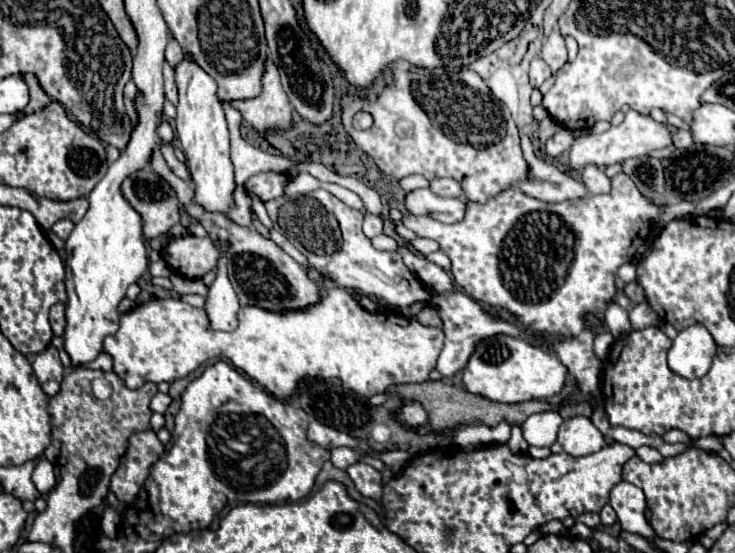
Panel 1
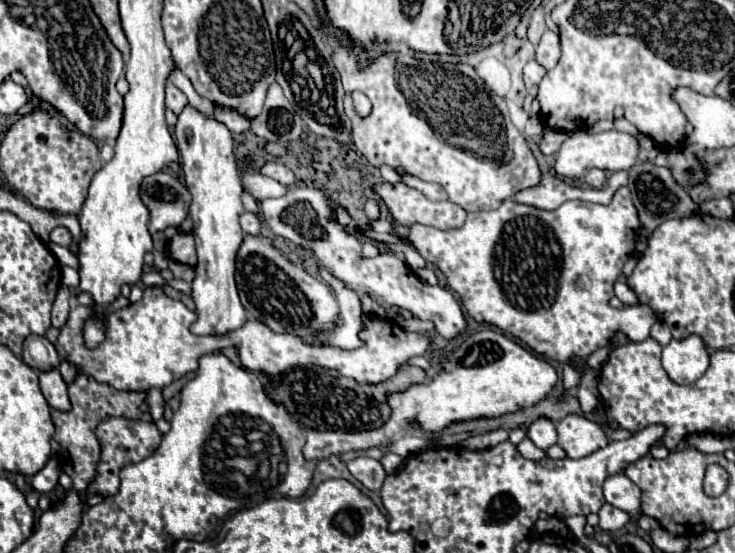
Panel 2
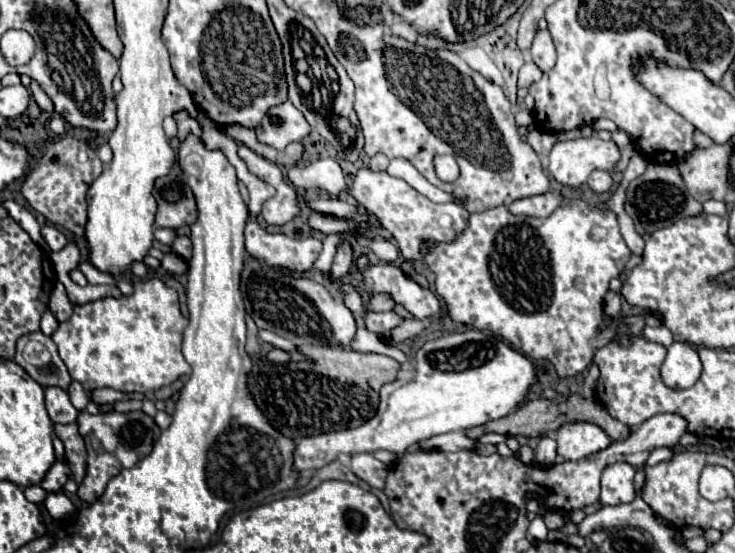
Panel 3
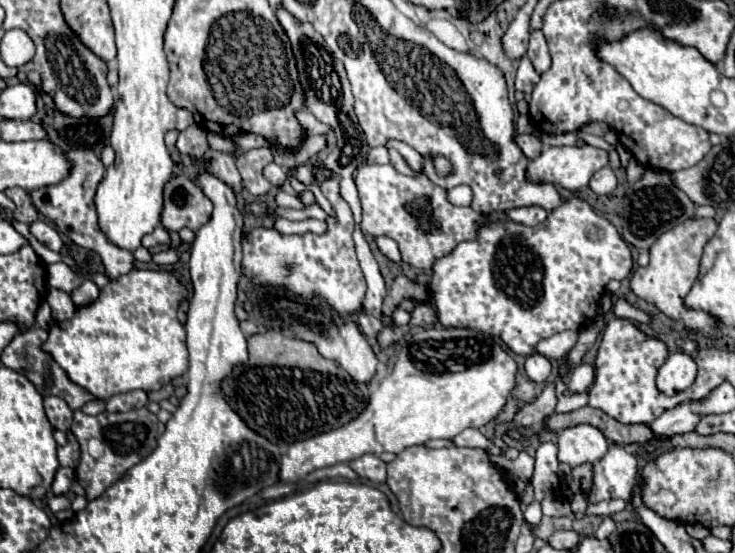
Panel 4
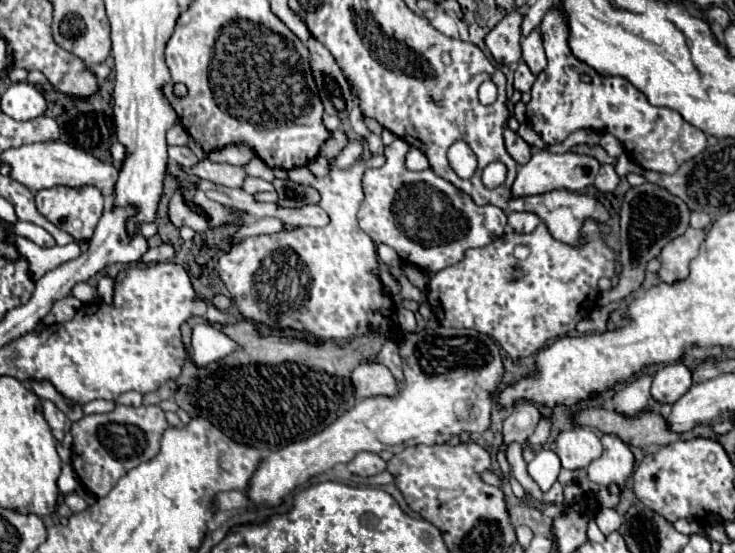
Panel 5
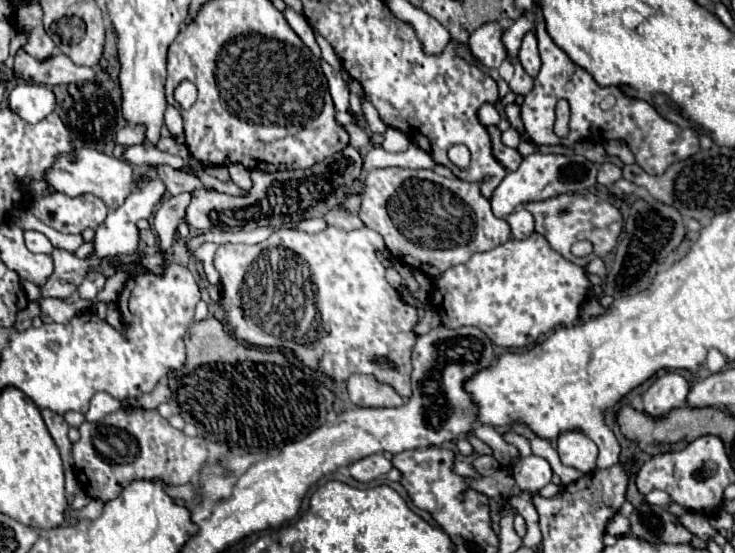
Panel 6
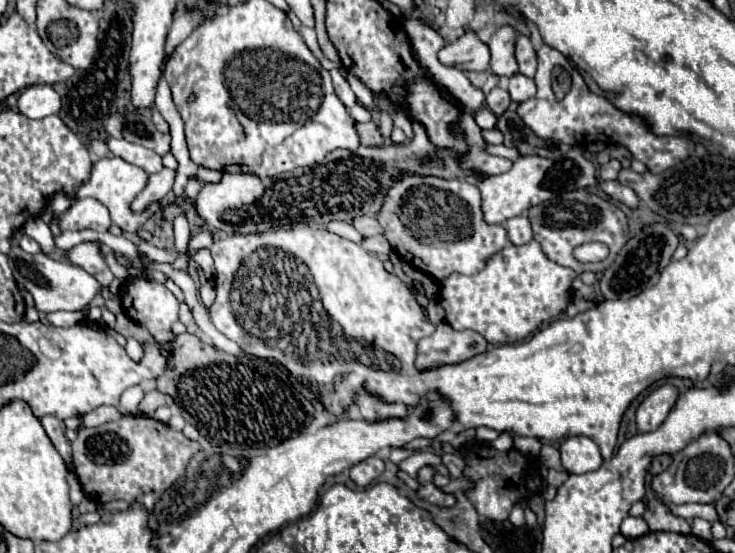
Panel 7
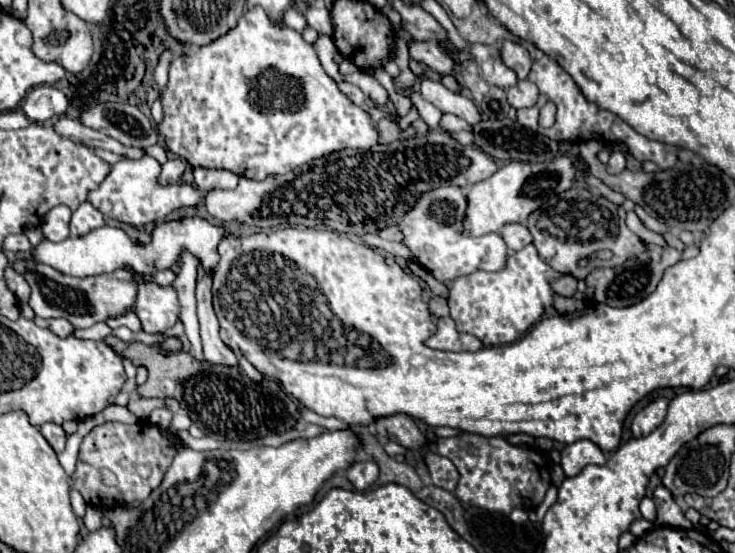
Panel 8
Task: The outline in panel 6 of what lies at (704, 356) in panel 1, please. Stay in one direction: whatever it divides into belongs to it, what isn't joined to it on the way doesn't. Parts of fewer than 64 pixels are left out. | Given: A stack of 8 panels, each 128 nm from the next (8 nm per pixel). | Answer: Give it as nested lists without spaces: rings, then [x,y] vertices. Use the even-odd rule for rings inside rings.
[[[666,372],[644,394],[644,414],[652,418],[664,418],[672,408],[686,406],[688,390],[690,386],[680,374]]]

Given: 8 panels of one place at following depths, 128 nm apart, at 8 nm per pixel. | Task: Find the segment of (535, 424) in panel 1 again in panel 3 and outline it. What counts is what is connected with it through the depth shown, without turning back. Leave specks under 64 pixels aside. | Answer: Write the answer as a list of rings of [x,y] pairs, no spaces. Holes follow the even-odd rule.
[[[542,436],[540,438],[534,460],[536,460],[536,464],[540,464],[544,468],[554,466],[554,462],[556,462],[556,440],[552,436]]]

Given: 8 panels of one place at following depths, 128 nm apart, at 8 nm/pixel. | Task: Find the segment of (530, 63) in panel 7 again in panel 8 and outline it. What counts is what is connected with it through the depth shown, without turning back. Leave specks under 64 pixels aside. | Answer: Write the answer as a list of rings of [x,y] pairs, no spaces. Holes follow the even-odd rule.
[[[508,40],[500,42],[500,48],[498,50],[500,50],[500,56],[502,56],[502,62],[510,70],[514,70],[520,80],[524,80],[528,76],[528,72],[530,72],[530,66],[532,66],[532,60],[530,60],[528,50],[522,44],[508,42]]]

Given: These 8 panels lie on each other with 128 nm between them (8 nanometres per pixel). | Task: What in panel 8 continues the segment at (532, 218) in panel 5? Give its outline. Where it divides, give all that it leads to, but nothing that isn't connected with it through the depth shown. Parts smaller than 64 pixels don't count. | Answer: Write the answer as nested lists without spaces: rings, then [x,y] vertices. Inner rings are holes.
[[[508,224],[502,228],[500,234],[502,234],[506,246],[512,250],[522,250],[524,246],[528,246],[532,242],[532,234],[522,224]]]

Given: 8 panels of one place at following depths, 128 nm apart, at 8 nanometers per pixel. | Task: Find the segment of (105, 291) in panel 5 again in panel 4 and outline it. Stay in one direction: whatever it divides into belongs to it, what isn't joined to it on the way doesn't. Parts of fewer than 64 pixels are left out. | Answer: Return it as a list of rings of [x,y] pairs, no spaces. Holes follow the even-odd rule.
[[[92,150],[68,152],[68,160],[74,164],[70,176],[54,186],[30,192],[32,202],[38,208],[38,212],[44,214],[48,220],[52,220],[52,224],[66,238],[70,238],[74,244],[78,244],[90,252],[98,252],[102,256],[106,276],[110,280],[116,280],[118,276],[128,274],[134,268],[134,256],[128,250],[120,250],[114,244],[108,244],[108,238],[104,236],[104,232],[100,232],[100,226],[96,224],[96,206],[92,204],[92,200],[96,196],[96,184],[100,184],[100,180],[104,178],[104,164]]]

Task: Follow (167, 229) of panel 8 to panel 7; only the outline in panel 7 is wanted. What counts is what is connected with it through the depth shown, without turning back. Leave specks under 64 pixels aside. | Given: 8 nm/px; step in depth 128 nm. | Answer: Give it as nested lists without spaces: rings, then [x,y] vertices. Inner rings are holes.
[[[94,240],[94,242],[82,242],[70,250],[66,250],[66,258],[80,266],[82,270],[86,270],[88,274],[92,274],[98,282],[100,282],[102,288],[101,295],[104,298],[113,299],[115,296],[109,292],[108,286],[110,280],[114,278],[114,274],[110,272],[104,256],[102,256],[102,250],[100,250],[100,242]]]

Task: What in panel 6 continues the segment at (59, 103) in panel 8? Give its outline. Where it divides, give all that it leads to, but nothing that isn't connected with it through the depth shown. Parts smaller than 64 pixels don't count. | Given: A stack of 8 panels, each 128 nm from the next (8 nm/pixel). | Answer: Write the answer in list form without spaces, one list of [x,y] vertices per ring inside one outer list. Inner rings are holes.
[[[20,82],[8,96],[8,106],[26,122],[34,124],[56,108],[56,96],[50,88],[34,82]]]

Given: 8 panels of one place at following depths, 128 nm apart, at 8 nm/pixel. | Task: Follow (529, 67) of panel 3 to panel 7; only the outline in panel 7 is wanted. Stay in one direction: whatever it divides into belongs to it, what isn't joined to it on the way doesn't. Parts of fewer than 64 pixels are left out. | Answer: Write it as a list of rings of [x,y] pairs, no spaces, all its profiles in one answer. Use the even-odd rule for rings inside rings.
[[[514,74],[510,78],[508,92],[510,92],[510,98],[514,102],[524,102],[524,100],[530,100],[536,94],[536,84],[534,84],[532,78],[528,78],[524,74]]]

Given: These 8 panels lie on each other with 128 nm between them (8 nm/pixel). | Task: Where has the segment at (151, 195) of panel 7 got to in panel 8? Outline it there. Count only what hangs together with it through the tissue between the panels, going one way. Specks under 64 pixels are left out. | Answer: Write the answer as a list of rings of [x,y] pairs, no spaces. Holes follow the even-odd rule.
[[[168,158],[166,164],[162,164],[162,174],[160,174],[160,182],[162,184],[172,184],[178,182],[184,172],[188,170],[188,164],[182,158]]]

